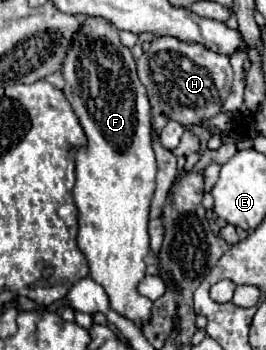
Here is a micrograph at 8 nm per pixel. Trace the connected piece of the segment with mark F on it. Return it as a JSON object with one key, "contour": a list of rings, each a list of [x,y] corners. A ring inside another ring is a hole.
{"contour":[[[86,19],[84,27],[76,35],[76,43],[72,43],[68,51],[62,75],[66,79],[64,95],[88,137],[86,149],[72,151],[76,161],[76,185],[72,195],[80,223],[78,247],[88,259],[90,277],[104,287],[110,299],[110,309],[142,329],[152,321],[152,301],[138,293],[138,283],[146,277],[146,255],[150,253],[148,209],[156,187],[156,159],[150,141],[150,103],[144,85],[136,75],[136,61],[132,59],[130,49],[118,41],[118,31],[110,23],[104,23],[104,19]]]}

